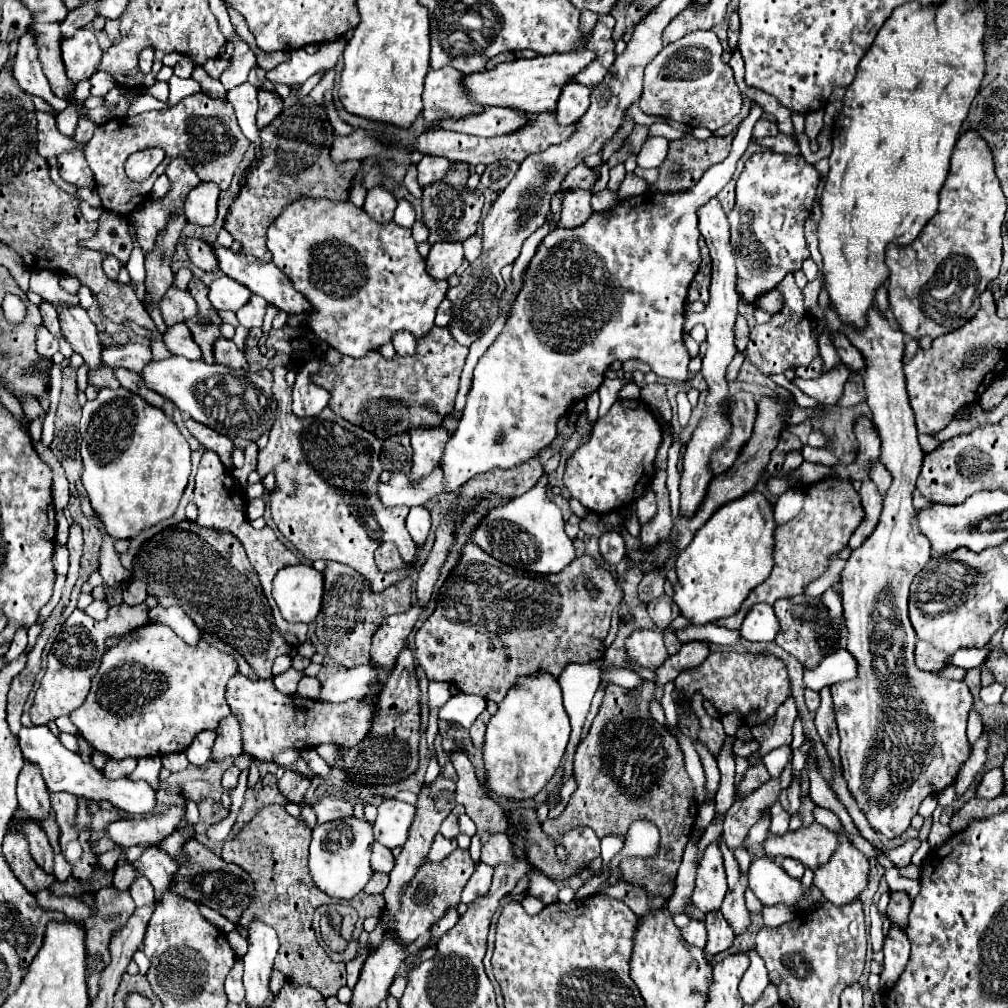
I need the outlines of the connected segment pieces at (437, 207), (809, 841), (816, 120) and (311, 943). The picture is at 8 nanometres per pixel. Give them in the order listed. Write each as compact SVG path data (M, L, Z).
M455 161L455 165L441 181L437 181L435 185L431 183L423 189L423 221L431 229L429 243L447 241L447 239L463 241L475 233L483 209L483 193L479 189L475 191L467 189L467 179L471 175L469 167L471 165L465 161Z
M811 823L797 831L787 831L785 835L775 835L769 831L767 839L763 841L767 857L799 859L805 867L811 869L815 869L815 865L821 865L823 861L829 861L835 845L835 833L819 823Z
M819 109L815 113L809 113L805 117L805 135L809 139L815 139L817 133L821 131L821 127L823 127L823 109Z
M269 803L257 809L255 817L231 841L227 839L223 843L221 857L247 869L255 881L257 899L251 903L245 915L255 917L277 931L279 953L275 959L275 969L281 971L291 983L309 985L327 999L346 985L346 965L329 959L329 955L317 943L315 931L311 927L315 909L333 903L333 899L321 893L313 883L307 865L309 843L311 829L297 817L291 817L285 811L285 805Z

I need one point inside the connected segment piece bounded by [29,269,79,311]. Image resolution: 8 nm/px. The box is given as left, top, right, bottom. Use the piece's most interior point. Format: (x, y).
(44, 282)

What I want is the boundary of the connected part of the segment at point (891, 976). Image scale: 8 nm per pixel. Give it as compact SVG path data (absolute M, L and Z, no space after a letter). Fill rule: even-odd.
M891 925L885 939L885 969L881 973L881 989L893 987L899 973L909 961L909 939L899 925Z

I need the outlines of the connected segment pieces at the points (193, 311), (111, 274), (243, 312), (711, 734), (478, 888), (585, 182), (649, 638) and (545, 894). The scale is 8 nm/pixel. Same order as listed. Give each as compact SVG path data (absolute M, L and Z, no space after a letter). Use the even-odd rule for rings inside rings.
M171 287L161 299L161 315L167 325L186 321L189 317L195 317L197 313L199 309L189 291L179 291Z
M109 255L109 257L105 259L105 269L103 269L103 271L107 273L109 279L117 279L117 277L119 277L119 271L121 271L121 263L119 263L119 259L113 257L113 255Z
M253 295L249 299L247 305L243 305L239 311L237 311L237 319L243 327L251 329L251 327L261 327L263 325L263 315L265 315L265 307L267 307L267 301L263 301L263 297L259 295Z
M703 709L701 713L701 733L699 733L699 739L709 747L709 751L713 751L713 755L719 753L721 749L721 743L725 739L725 731L723 731L723 725L719 719L713 719L707 715L707 711Z
M479 863L477 869L475 869L475 873L473 873L473 877L469 879L467 887L465 887L463 893L461 893L461 901L469 905L469 903L473 903L479 895L485 895L487 889L491 887L491 877L493 877L493 869L491 869L489 865Z
M583 163L583 165L577 165L577 167L567 175L567 181L563 181L563 189L575 189L575 187L593 189L597 181L599 181L599 179L597 179L597 175L595 175L595 169L587 167L587 165Z
M637 629L625 641L627 653L633 663L657 669L667 659L667 649L663 645L663 635L651 629Z
M535 871L535 873L529 875L529 879L531 879L531 883L529 883L529 895L541 899L545 905L557 901L557 885L549 877L545 877L545 875Z

